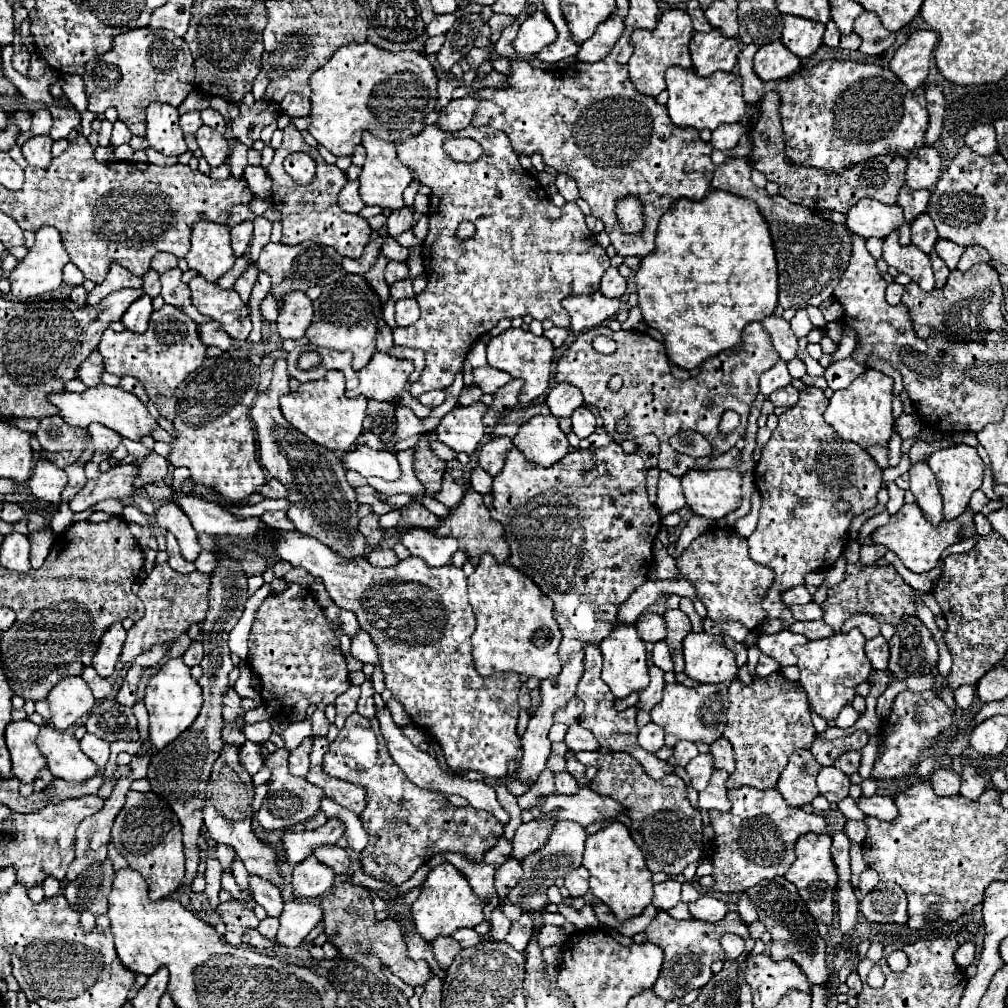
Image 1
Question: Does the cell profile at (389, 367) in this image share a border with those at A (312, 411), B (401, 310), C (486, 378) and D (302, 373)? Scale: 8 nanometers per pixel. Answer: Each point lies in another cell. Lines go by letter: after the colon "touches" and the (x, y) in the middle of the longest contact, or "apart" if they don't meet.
A: touches (355, 396)
B: apart
C: apart
D: touches (357, 382)

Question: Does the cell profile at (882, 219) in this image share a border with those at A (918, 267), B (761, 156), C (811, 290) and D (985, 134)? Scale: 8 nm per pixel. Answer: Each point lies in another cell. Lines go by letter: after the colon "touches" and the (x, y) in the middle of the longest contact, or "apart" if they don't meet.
A: touches (899, 238)
B: touches (870, 198)
C: touches (848, 229)
D: apart

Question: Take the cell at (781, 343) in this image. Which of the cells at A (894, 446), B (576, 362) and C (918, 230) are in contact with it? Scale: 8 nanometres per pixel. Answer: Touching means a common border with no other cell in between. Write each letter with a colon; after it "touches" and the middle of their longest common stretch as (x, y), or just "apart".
A: apart
B: touches (771, 339)
C: apart

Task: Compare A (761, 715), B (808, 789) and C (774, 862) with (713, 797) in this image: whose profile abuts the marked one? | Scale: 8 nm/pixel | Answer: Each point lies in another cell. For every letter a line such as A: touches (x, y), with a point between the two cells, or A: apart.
A: touches (726, 781)
B: apart
C: touches (729, 803)

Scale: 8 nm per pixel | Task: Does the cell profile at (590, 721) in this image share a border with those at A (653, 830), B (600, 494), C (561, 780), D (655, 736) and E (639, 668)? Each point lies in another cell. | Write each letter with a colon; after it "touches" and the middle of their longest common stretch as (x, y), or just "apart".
A: touches (641, 765)
B: touches (583, 664)
C: apart
D: touches (641, 746)
E: touches (600, 674)

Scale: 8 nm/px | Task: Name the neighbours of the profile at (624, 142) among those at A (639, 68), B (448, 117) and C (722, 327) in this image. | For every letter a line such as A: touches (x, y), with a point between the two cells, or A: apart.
A: touches (628, 71)
B: touches (476, 109)
C: touches (666, 212)

